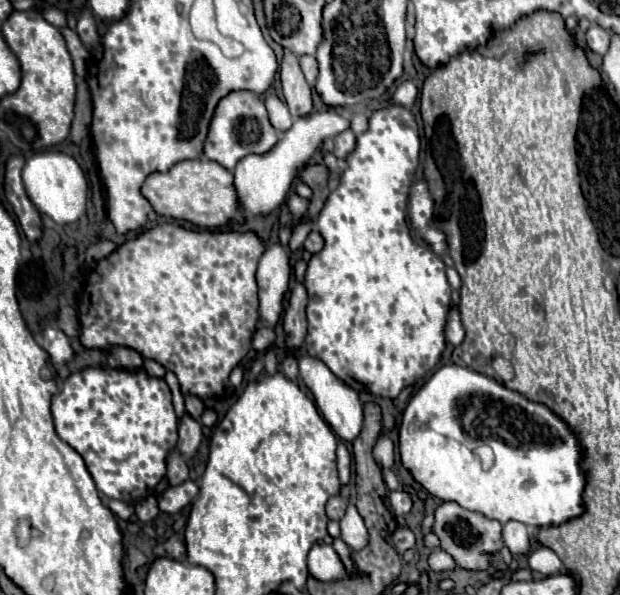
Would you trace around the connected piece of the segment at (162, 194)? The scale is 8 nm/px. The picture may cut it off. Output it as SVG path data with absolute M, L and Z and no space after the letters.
M208 158L182 160L174 164L168 172L152 172L144 180L140 192L156 210L158 216L188 220L196 226L218 228L224 226L228 220L242 218L242 210L232 184L232 174Z

